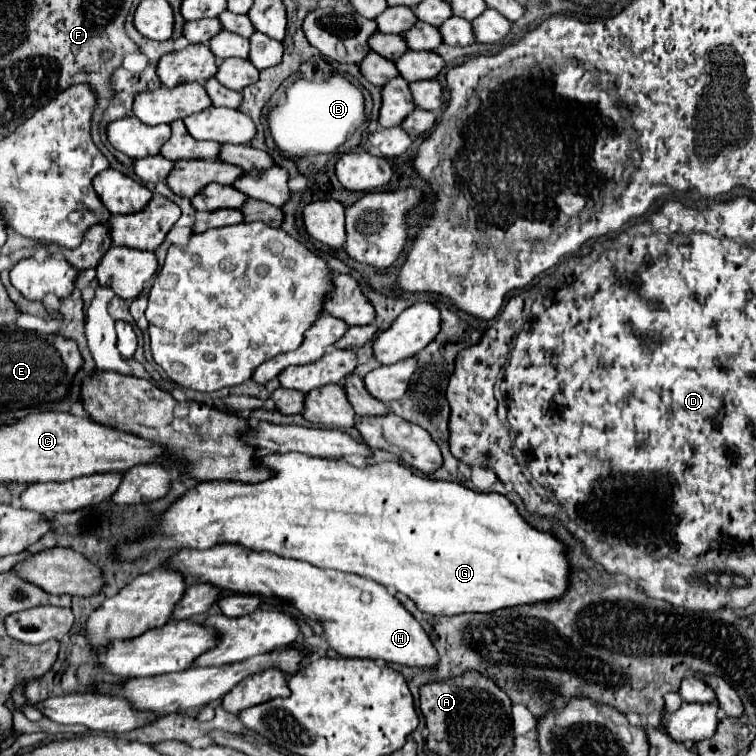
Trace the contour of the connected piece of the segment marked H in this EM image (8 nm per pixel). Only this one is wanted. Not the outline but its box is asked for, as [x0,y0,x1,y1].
[169,544,437,666]

